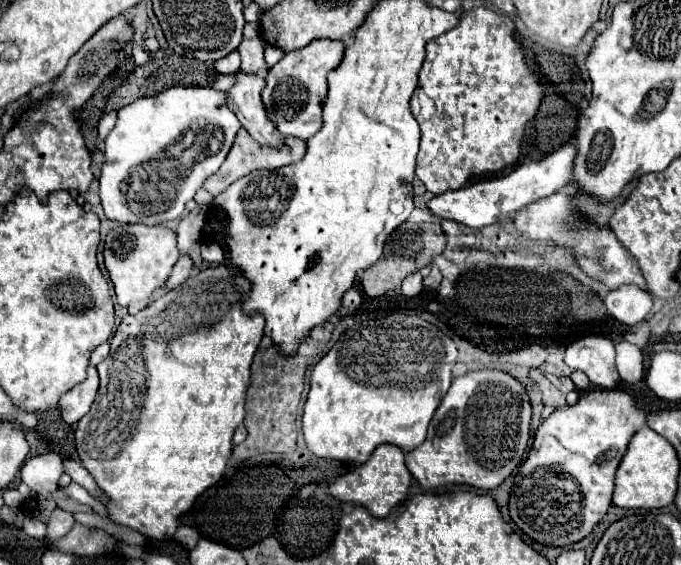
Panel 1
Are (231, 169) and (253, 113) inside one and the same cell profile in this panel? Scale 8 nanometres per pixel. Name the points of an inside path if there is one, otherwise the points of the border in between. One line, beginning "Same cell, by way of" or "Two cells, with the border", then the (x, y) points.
Two cells, with the border (241, 127), (244, 127), (264, 147), (282, 148), (285, 145), (285, 137)

